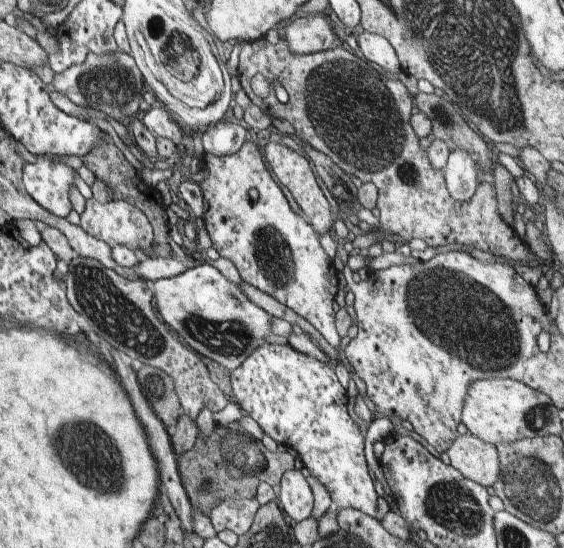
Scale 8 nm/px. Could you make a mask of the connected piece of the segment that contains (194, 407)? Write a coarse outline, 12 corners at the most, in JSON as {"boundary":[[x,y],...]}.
{"boundary":[[74,255],[70,305],[100,339],[172,376],[184,414],[228,405],[147,282]]}

